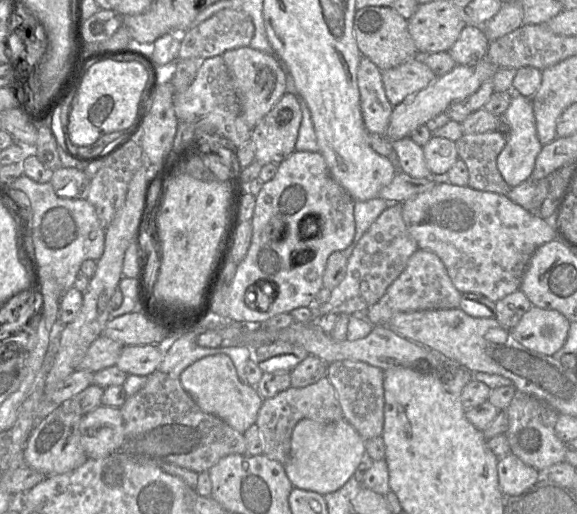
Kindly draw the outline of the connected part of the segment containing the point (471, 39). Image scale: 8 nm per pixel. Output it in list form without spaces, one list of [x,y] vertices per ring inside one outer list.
[[[466,25],[448,52],[457,65],[475,64],[486,57],[489,43],[482,26]]]

